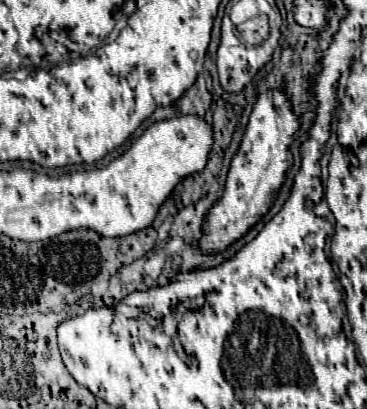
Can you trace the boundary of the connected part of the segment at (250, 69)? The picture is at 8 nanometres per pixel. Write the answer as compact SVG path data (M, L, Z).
M224 16L222 40L216 54L222 88L226 92L244 90L244 86L256 76L256 72L270 60L276 42L278 40L268 38L258 46L248 46L238 38L236 26L232 24L232 20Z

